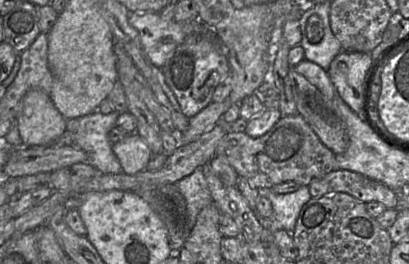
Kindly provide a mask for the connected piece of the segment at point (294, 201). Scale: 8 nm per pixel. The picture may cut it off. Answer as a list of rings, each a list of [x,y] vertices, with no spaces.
[[[302,185],[298,190],[287,194],[275,193],[271,188],[261,188],[259,194],[266,197],[272,204],[275,220],[273,220],[274,223],[269,230],[271,233],[284,229],[292,234],[302,207],[312,197],[309,187],[306,185]]]

